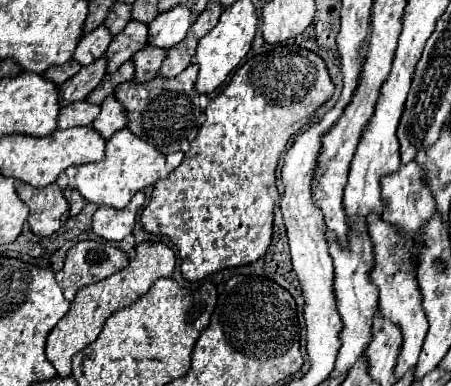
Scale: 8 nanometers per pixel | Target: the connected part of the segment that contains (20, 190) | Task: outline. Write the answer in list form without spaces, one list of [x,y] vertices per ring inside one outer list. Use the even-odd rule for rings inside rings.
[[[20,183],[16,187],[18,197],[28,205],[28,225],[38,237],[50,237],[68,221],[68,203],[56,183],[44,189],[32,189]]]

